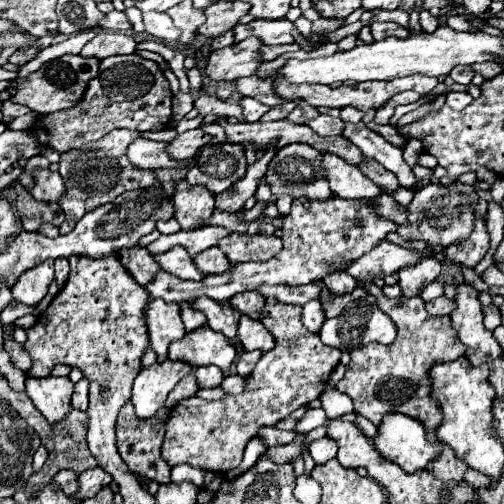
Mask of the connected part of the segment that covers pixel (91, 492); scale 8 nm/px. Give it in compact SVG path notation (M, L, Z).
M91 468L83 474L79 474L79 492L75 492L73 496L77 500L87 500L91 496L95 496L95 492L99 492L99 488L111 484L111 476L103 470L103 468Z

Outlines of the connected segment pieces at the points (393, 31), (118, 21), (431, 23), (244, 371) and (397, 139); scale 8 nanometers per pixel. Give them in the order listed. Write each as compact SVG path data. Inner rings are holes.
M373 22L371 32L373 32L375 40L385 40L387 36L395 36L395 38L407 38L409 36L407 28L393 24L393 22Z
M117 10L107 14L107 20L101 20L101 26L115 30L115 32L129 32L133 28L133 24L127 20L125 12L117 12Z
M423 9L419 14L419 22L424 32L434 32L438 26L438 19L430 14L428 10Z
M259 350L243 352L241 358L239 358L239 362L237 362L237 374L243 376L243 378L247 378L247 376L253 372L253 368L255 368L257 360L261 358L261 354L263 354L263 352L259 352Z
M375 126L375 132L381 134L387 142L391 142L393 146L401 146L405 142L405 138L397 132L395 126Z

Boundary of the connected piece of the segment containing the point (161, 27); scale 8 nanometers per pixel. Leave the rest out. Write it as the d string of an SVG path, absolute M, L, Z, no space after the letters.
M145 12L143 24L145 24L147 34L151 34L163 42L177 40L177 36L179 36L179 30L175 28L173 20L165 12Z

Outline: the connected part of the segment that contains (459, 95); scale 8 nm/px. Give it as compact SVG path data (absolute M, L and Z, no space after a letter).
M449 92L447 94L447 106L451 106L451 108L463 108L463 106L467 106L467 104L471 104L471 96L467 94L467 92Z

